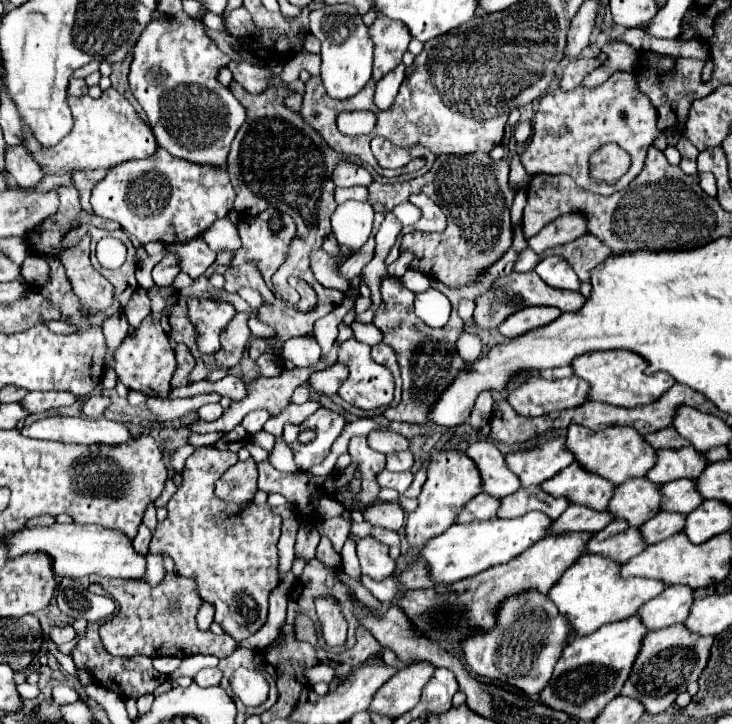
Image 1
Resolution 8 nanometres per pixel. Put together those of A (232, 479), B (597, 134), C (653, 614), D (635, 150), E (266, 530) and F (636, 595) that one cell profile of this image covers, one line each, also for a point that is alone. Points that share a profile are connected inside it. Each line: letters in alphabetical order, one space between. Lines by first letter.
A
B D
C
E
F

